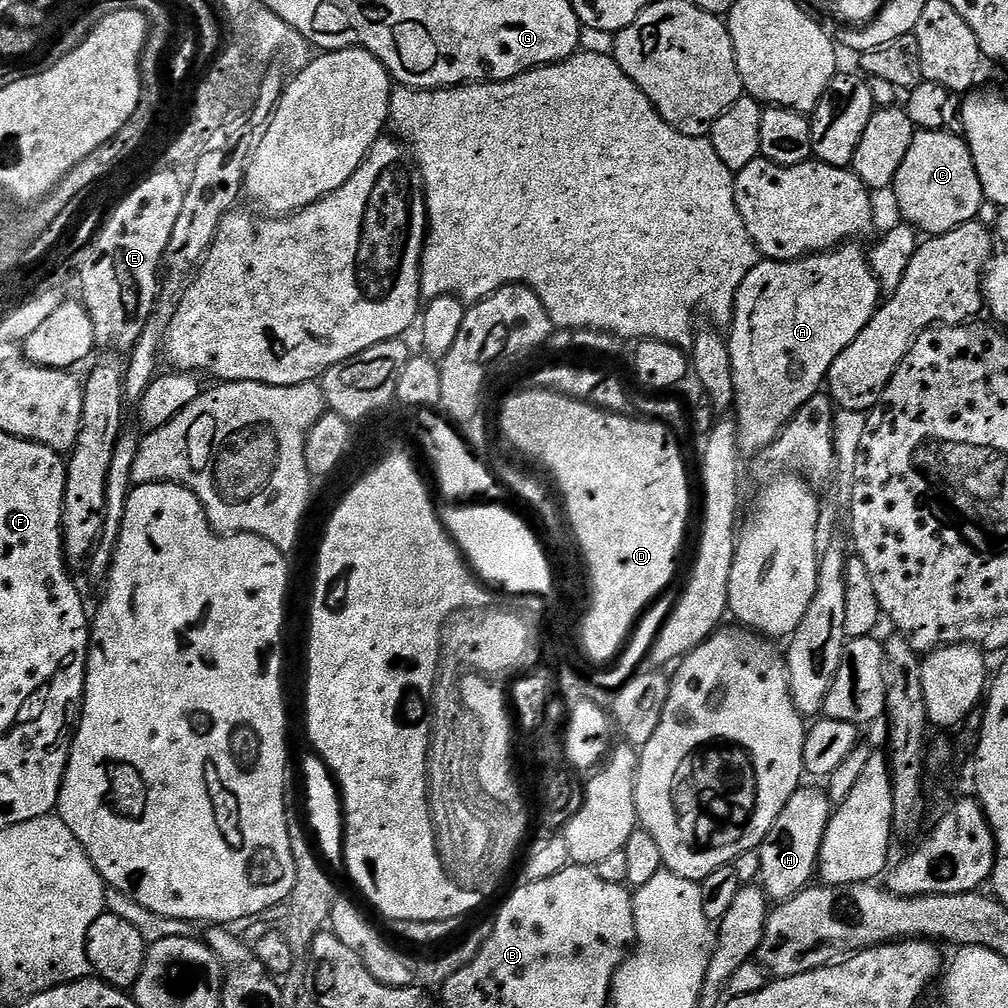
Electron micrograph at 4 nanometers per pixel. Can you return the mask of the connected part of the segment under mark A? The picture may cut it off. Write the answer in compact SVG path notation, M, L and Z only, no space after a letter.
M849 242L827 252L802 256L799 260L769 260L764 258L754 266L754 270L750 270L750 274L746 274L746 278L742 278L742 286L738 286L736 305L730 325L732 333L727 333L726 336L730 350L730 362L734 370L734 394L736 395L734 419L738 426L741 457L759 457L779 438L781 430L795 418L798 410L802 410L802 406L806 406L806 402L810 402L810 398L814 398L825 387L830 366L834 366L834 358L838 358L838 354L842 354L842 350L846 350L846 346L850 346L850 342L854 342L854 338L858 338L858 334L862 334L862 330L868 325L877 308L880 307L882 303L880 282L872 273L869 253L865 249L860 249L858 245L859 243Z

